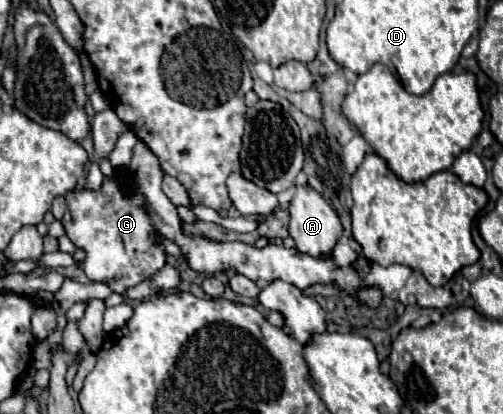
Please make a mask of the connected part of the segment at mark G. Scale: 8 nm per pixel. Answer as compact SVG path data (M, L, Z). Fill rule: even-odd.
M114 176L112 180L104 178L104 184L98 192L80 188L68 192L68 208L62 218L62 224L74 246L86 250L86 260L82 264L86 276L92 282L104 282L110 286L112 292L126 296L128 288L140 284L164 266L166 254L162 246L156 244L160 232L154 228L148 214L142 210L144 200L136 194L124 196L120 184L122 176Z

